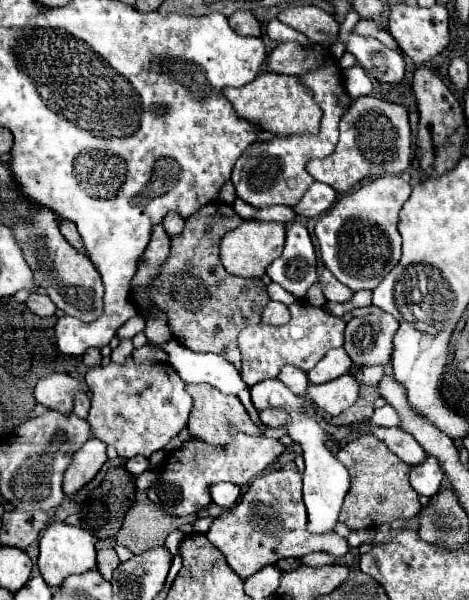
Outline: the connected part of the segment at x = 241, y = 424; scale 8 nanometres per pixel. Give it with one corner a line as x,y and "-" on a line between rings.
197,383
197,385
185,385
187,393
193,397
193,409
189,415
187,431
193,439
201,439
211,445
225,445
227,441
233,441
235,433
247,433
247,435
261,435
263,429
257,427
251,417
245,413
243,403
235,395
225,395
219,393
215,387
207,383

